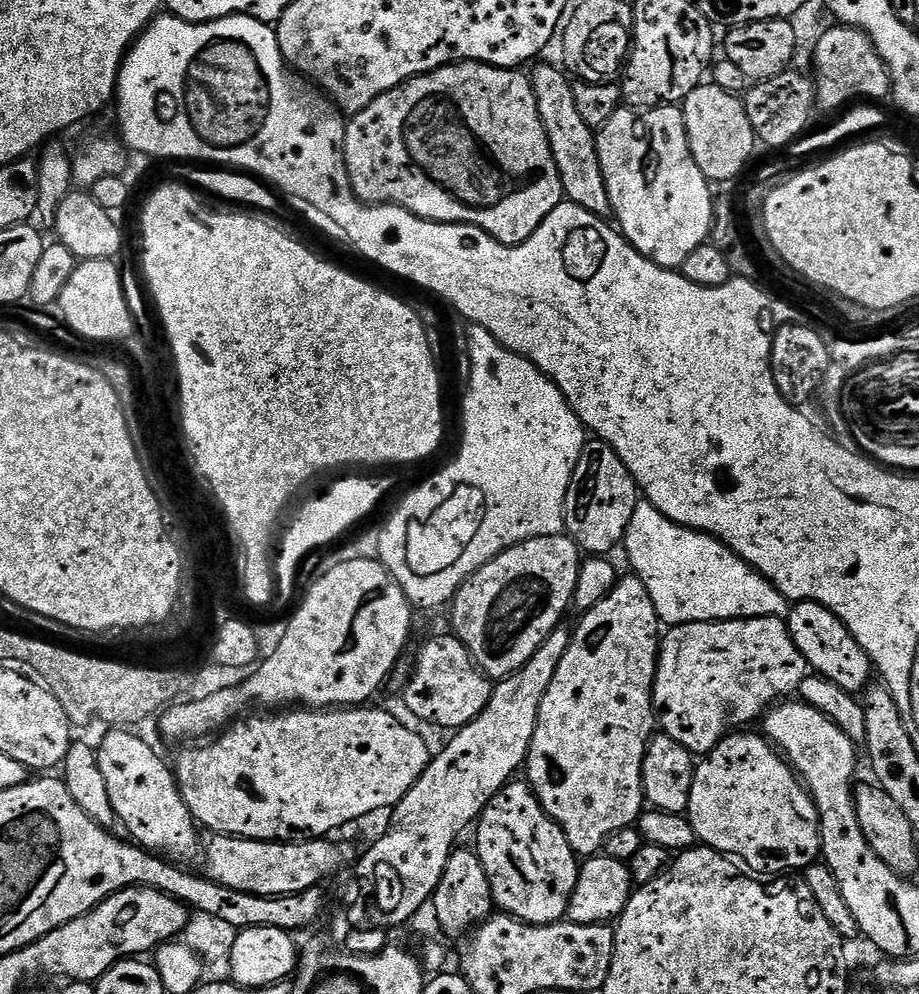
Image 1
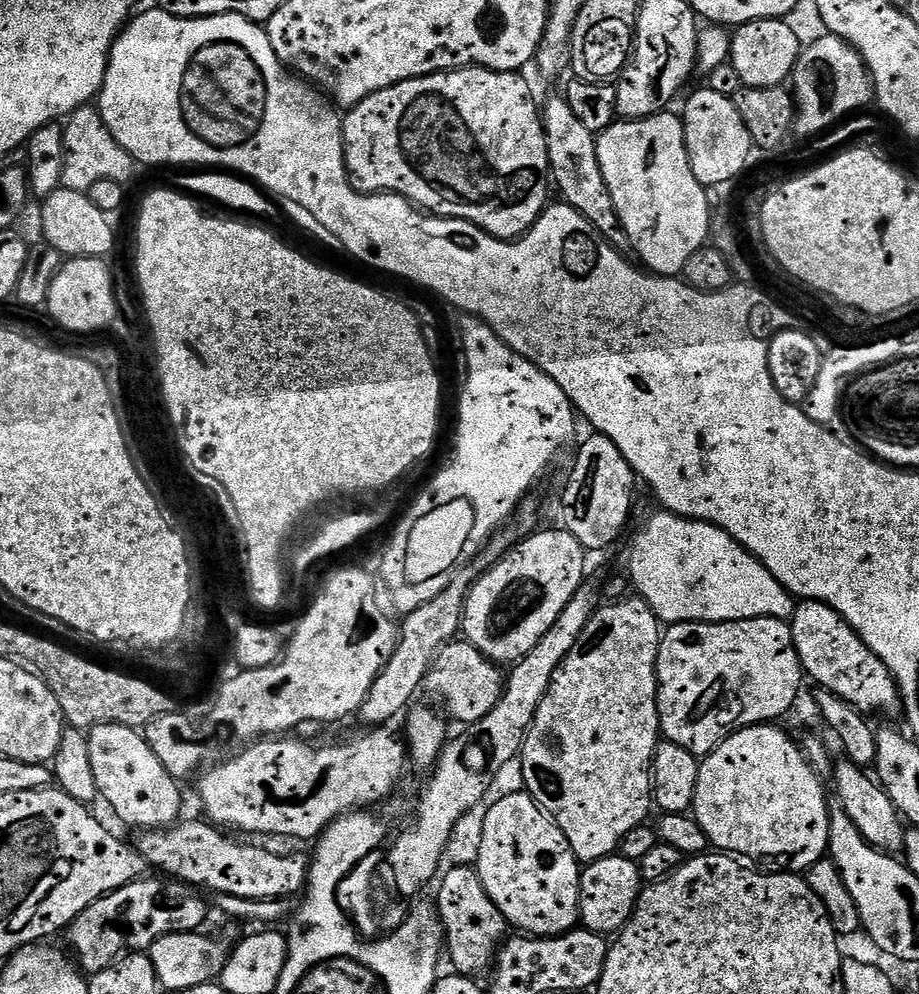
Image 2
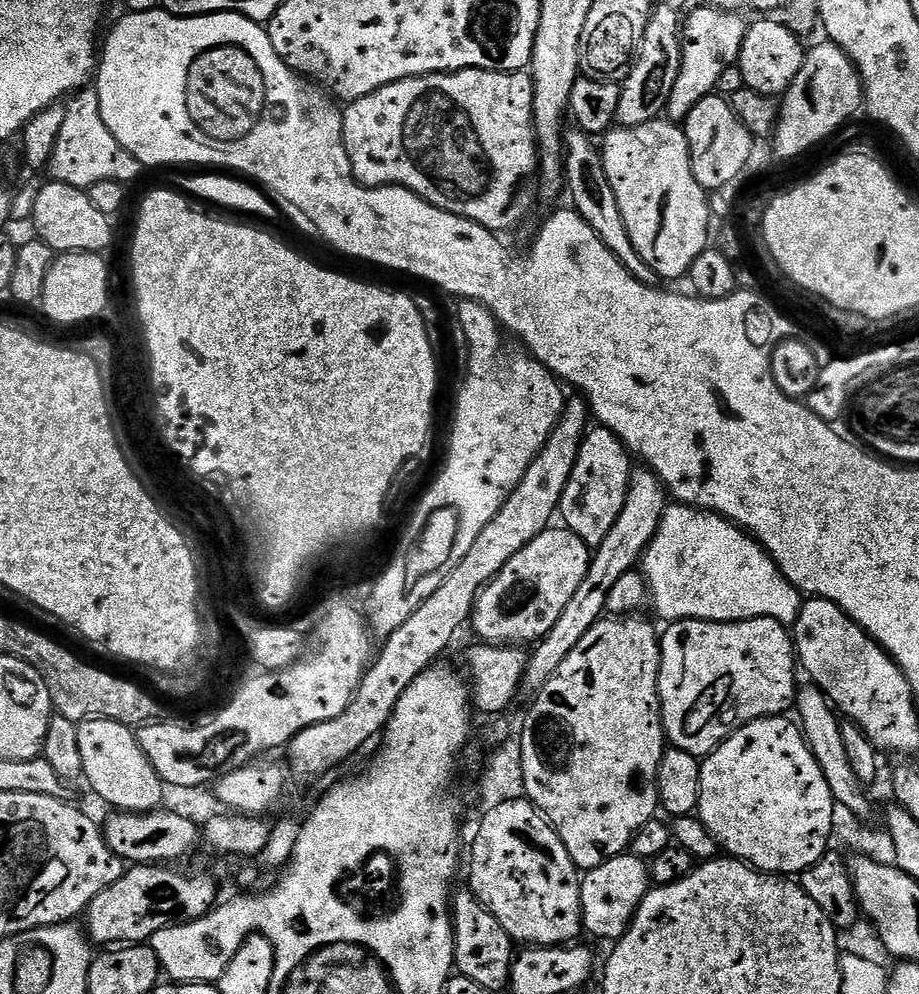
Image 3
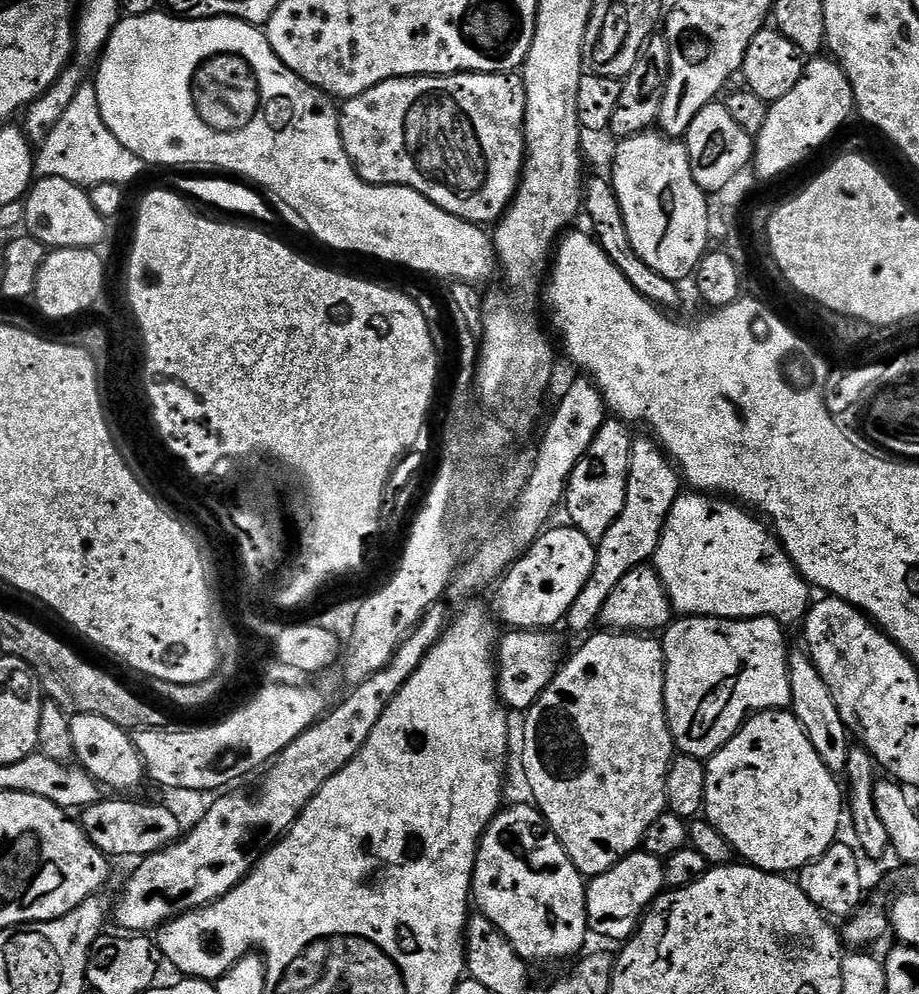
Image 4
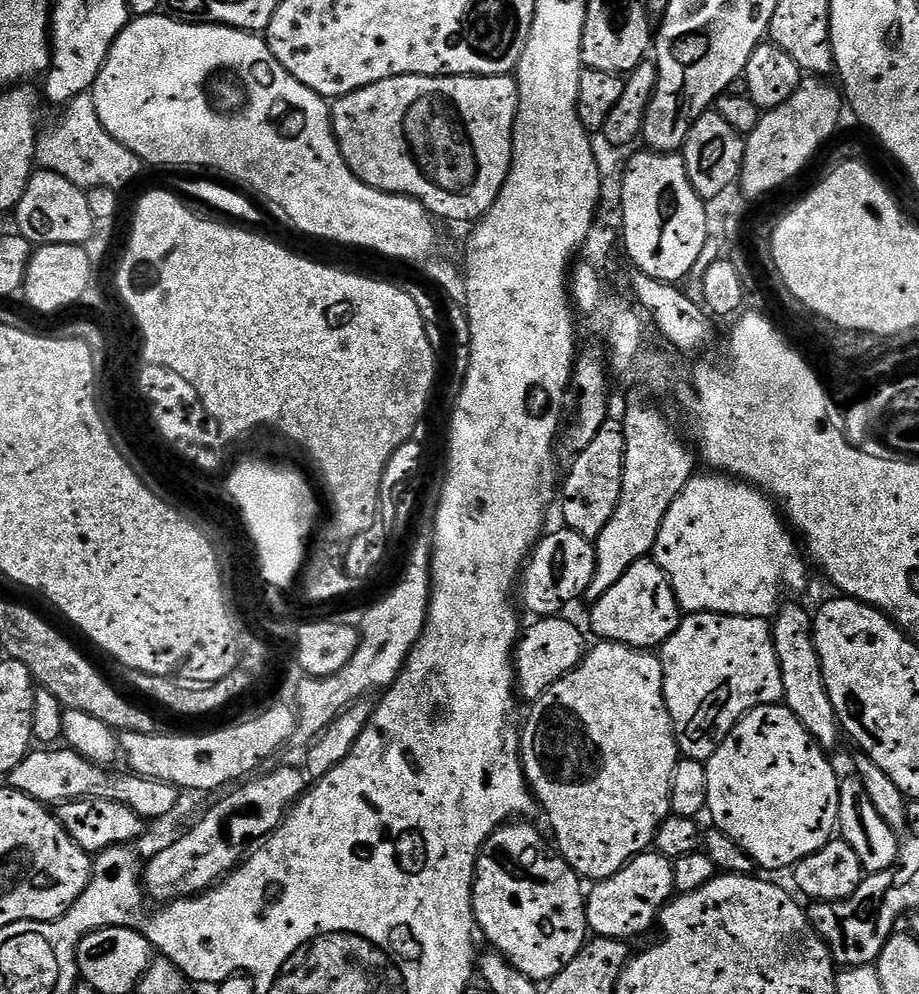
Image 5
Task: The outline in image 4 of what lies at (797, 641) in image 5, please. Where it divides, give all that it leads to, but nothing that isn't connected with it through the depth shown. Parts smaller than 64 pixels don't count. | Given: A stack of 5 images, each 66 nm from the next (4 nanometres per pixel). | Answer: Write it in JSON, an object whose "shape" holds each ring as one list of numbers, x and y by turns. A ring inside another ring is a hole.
{"shape":[[793,651,788,658,788,673,790,674,790,694,792,695,792,707,790,709,793,716,798,718,798,722,806,730,806,738,810,738,810,743,814,745,814,750,818,750,818,758,826,762,826,766,833,774,844,774,848,770,848,749,850,747,850,733,847,726,843,724,842,715,834,704,834,698,830,690,823,681,822,674,815,668,815,662,808,655,807,651]]}

